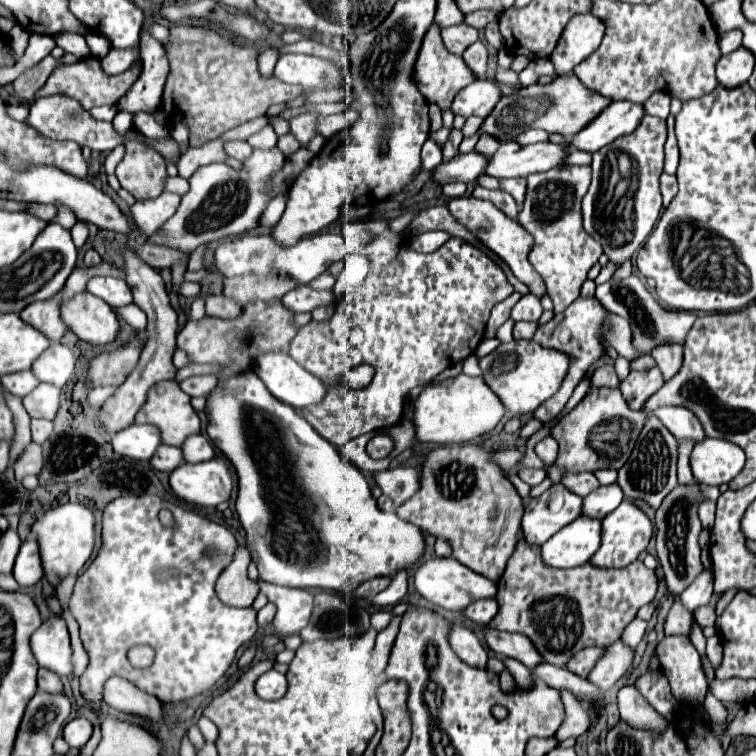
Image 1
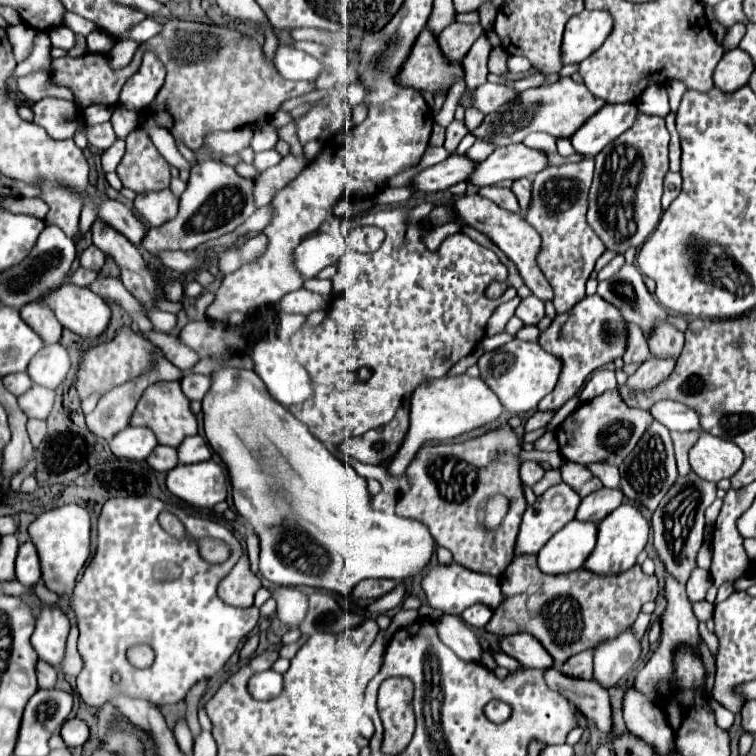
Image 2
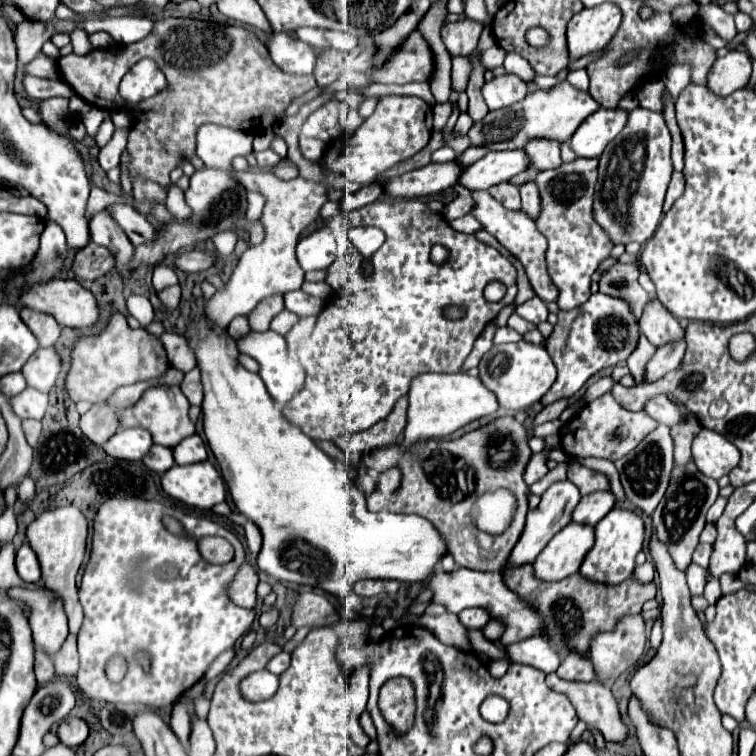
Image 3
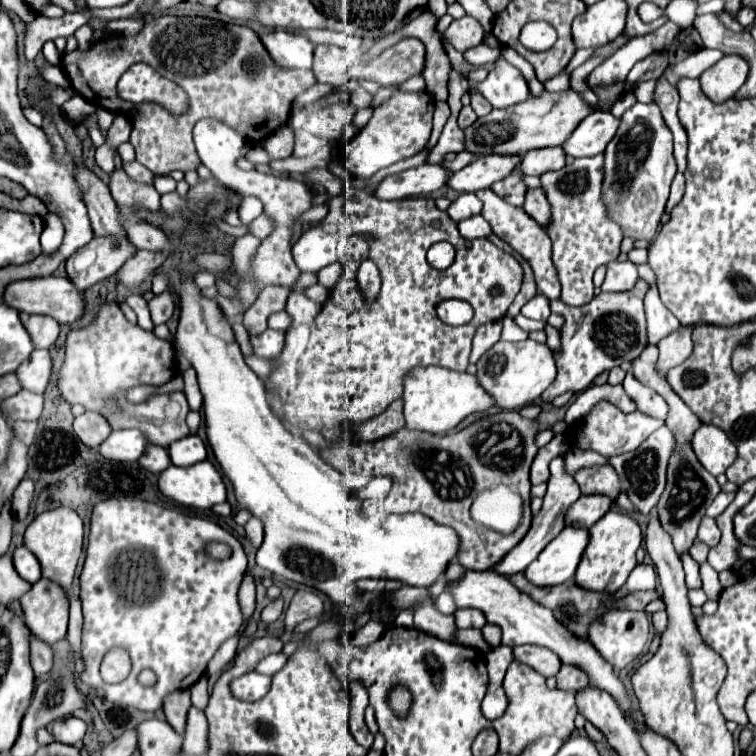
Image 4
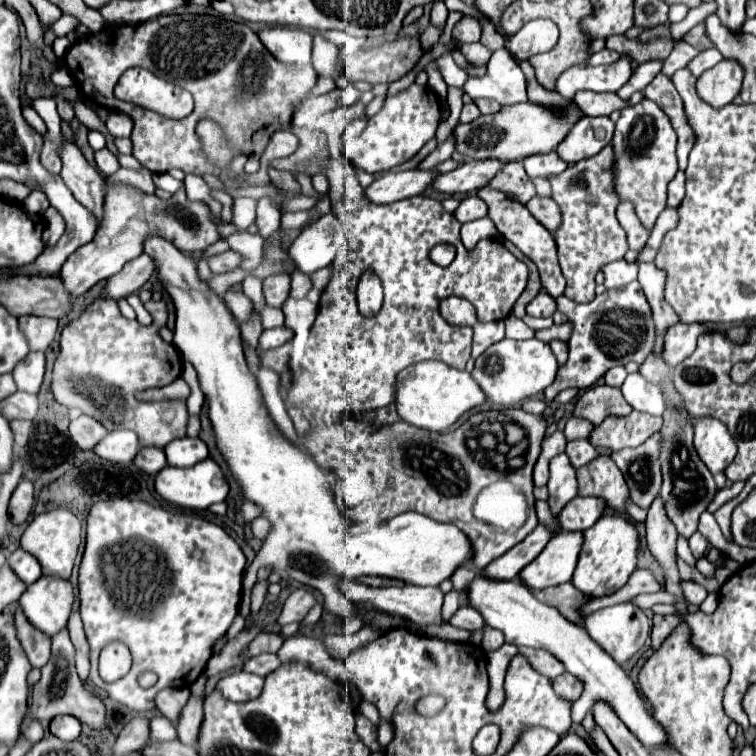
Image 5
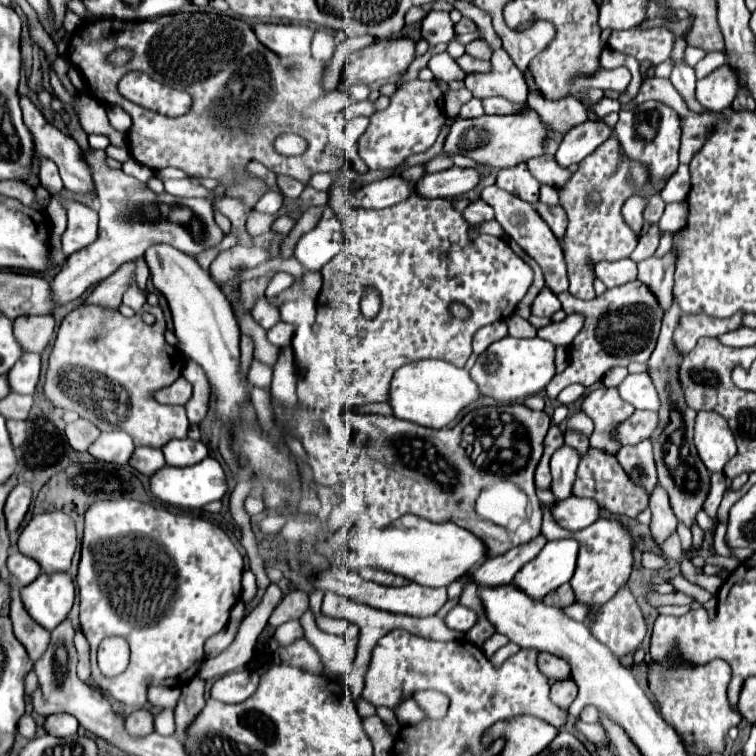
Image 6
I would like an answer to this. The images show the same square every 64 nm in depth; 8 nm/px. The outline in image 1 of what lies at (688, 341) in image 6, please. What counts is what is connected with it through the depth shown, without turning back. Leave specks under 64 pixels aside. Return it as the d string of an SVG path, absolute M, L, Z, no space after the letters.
M654 366L644 372L630 372L620 384L622 396L632 410L644 410L646 400L662 388L662 374Z

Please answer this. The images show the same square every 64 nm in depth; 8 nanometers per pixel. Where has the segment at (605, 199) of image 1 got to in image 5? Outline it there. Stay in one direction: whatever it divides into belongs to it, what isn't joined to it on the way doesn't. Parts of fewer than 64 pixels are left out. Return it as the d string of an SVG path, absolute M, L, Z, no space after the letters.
M644 100L622 110L622 116L616 122L612 148L614 148L614 192L618 194L620 202L630 200L642 226L646 230L652 230L656 218L666 208L668 182L678 172L674 152L676 132L672 130L668 116L652 100Z

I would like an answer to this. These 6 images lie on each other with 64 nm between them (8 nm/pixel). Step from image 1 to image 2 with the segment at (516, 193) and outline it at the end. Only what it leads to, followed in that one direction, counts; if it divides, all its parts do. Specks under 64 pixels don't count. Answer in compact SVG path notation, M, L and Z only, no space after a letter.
M520 178L520 180L514 180L512 182L512 192L518 198L518 204L520 204L522 212L528 210L528 204L530 204L530 188L532 188L530 178Z

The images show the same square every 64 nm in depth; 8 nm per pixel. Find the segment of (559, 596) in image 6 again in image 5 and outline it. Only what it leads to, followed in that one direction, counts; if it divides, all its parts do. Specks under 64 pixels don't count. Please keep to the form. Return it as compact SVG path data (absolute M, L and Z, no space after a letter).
M570 582L568 584L560 584L558 588L546 588L546 590L532 590L534 596L548 604L554 606L564 618L572 620L572 624L580 624L584 626L584 616L580 614L580 608L590 600L588 596L584 596L580 590L576 590Z

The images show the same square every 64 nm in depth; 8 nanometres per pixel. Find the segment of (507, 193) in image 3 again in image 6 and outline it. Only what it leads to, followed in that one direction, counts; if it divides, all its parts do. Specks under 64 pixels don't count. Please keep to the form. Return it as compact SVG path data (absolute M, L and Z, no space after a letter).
M516 164L512 168L498 170L496 186L506 192L512 192L514 196L520 196L524 202L534 204L538 200L540 182L528 172L526 164Z

